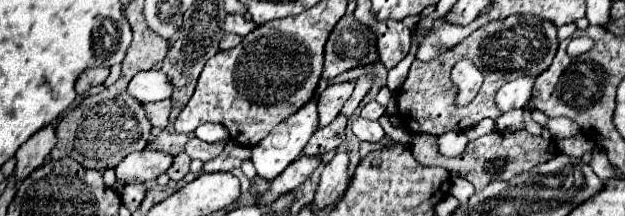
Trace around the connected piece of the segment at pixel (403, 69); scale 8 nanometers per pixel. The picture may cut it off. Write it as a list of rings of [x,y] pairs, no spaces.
[[[415,40],[411,41],[411,47],[407,56],[401,60],[395,67],[388,71],[387,87],[391,91],[397,91],[401,88],[405,78],[408,74],[412,62],[415,60],[415,53],[417,51],[417,43]]]

